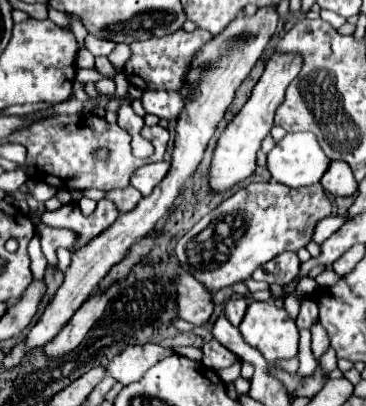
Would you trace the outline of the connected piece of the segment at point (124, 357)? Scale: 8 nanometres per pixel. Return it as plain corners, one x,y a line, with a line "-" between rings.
144,343
144,345
134,345
130,349
124,349
120,355
116,355
108,365
108,375
114,377
116,381
128,385
132,381
142,379
142,375
162,361
164,357
174,355
172,349
156,345
156,343

